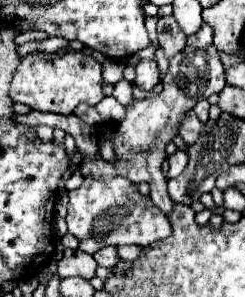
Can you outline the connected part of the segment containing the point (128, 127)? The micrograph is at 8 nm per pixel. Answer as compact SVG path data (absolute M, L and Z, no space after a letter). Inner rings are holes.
M203 23L199 33L193 33L187 39L187 45L183 51L179 51L175 57L171 57L169 61L169 71L163 75L163 91L159 95L153 95L149 99L141 99L141 101L131 101L125 109L125 119L119 121L117 125L113 125L113 135L111 135L111 143L113 143L113 151L115 151L115 159L113 161L105 161L101 157L101 143L97 143L97 153L95 155L87 155L87 159L83 159L79 173L83 177L125 177L131 183L149 183L151 185L151 199L153 203L163 211L163 213L171 213L173 209L173 201L167 195L167 181L165 175L161 171L161 163L167 159L165 153L165 145L177 135L177 125L181 123L183 115L195 107L195 103L199 99L207 99L213 93L219 93L227 81L225 81L225 69L223 63L219 61L219 51L213 45L213 29Z

